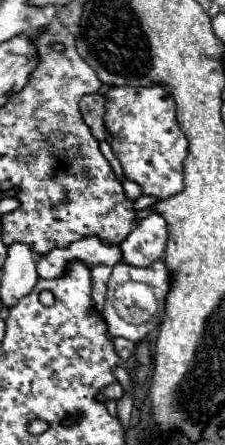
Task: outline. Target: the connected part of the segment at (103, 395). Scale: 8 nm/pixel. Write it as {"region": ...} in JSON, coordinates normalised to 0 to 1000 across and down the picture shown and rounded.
{"region":[[[516,858],[507,863],[480,863],[471,872],[453,872],[436,885],[427,885],[427,899],[436,903],[480,903],[480,899],[524,899],[542,890],[542,867],[524,867]]]}

